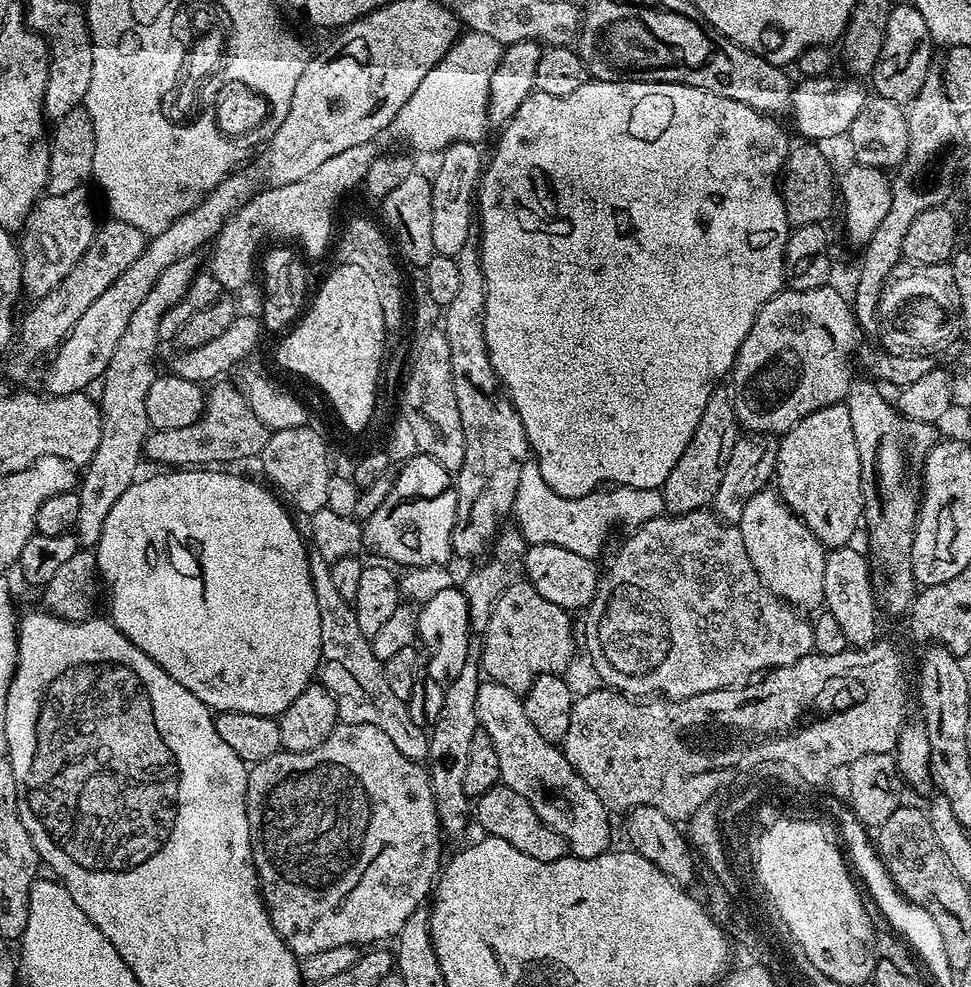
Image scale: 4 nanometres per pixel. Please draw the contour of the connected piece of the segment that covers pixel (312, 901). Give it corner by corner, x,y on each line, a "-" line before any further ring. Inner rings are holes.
337,723
330,738
309,752
278,751
266,762
258,762
248,768
248,789
246,790
246,806
248,807
248,825
250,826
250,842
252,843
252,861
256,867
256,877
260,880
260,895
264,897
264,905
268,907
268,916
272,920
274,930
286,942
286,946
298,958
332,952
342,946
376,946
399,937
402,926
406,926
406,918
414,914
429,899
438,873
442,868
440,860
440,815
436,809
436,799
432,796
432,783
428,781
428,773
423,763
403,756
378,730
378,726
365,724

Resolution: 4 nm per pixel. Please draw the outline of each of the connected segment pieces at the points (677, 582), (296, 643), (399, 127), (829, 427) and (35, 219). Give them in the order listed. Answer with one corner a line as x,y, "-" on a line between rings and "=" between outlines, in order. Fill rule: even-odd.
701,510
698,512
688,512
684,516
678,516
675,514
665,514
654,518
650,522
641,524
639,528
635,529
631,533
632,536
624,545
620,548
620,553
616,556
616,561
612,564
612,569
608,572
608,577
603,577
602,583
599,585
596,599
592,601
590,605
590,613
592,612
592,633
588,636
588,652
592,655
592,664
596,667
596,672
601,676
603,683
607,687
624,693
629,698
663,698
666,700
689,700
698,695
704,695
707,692
714,692
716,690
722,690
723,688
739,688
749,682
755,681
761,674
767,673
774,668
785,668
790,666
794,662
798,662
802,657
809,655
813,651
813,644
815,642
815,630
813,628
813,621
811,619
803,620
801,613
797,609
793,608
791,604
787,604
786,601
780,599
779,596
775,596
771,590
767,588
762,582
762,578
757,574
754,568
754,562
750,562
750,554
746,554
746,542
742,540
742,534
739,527
735,523
725,522
716,515
712,510
=
160,470
157,476
137,479
126,494
114,502
94,551
107,595
108,592
112,595
110,619
117,630
126,634
126,638
142,650
142,654
154,658
154,662
158,662
158,666
162,666
174,682
182,682
182,686
186,686
186,690
190,690
190,694
211,708
213,713
241,712
276,718
286,711
294,698
298,698
298,694
302,694
302,690
313,683
317,675
320,666
320,624
312,624
312,620
284,620
284,624
280,624
280,620
276,620
280,596
288,600
288,608
312,608
312,600
300,600
300,564
292,560
292,540
298,525
292,521
293,513
281,503
271,487
232,471
236,470
=
465,31
399,110
391,131
396,131
410,147
420,152
440,154
452,144
479,145
480,139
490,131
488,95
501,55
502,46
494,42
490,34
=
847,403
831,404
822,410
812,412
806,418
802,418
802,422
798,422
798,426
794,426
790,431
783,433
779,437
780,449
778,450
778,458
776,459
776,474
774,477
775,487
778,489
780,496
784,499
793,512
802,518
802,522
816,537
825,549
842,548
853,543
852,535
859,529
862,524
864,514
864,491
862,490
862,470
860,469
860,459
858,458
858,442
854,438
854,422
850,422
850,410
=
78,187
66,194
54,195
49,193
37,201
36,207
28,216
28,222
19,237
18,249
22,257
22,288
32,298
39,298
50,290
54,290
58,283
77,265
78,259
86,252
98,227
98,219
86,198
86,188

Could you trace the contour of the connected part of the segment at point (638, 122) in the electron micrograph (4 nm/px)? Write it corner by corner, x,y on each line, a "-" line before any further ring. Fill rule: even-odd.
592,80
584,84
582,90
574,90
566,98
554,98
554,94
542,94
533,91
532,95
518,106
518,110
503,125
500,141
496,144
496,153
492,160
487,161
482,173
482,183
478,188
478,222
482,224
482,236
478,238
480,249
480,265
484,270
486,282
487,304
484,311
484,333
487,336
488,353
490,362
498,374
504,391
508,393
509,400
518,410
522,418
522,426
528,435
528,447
534,453
534,459
542,470
542,478
546,478
546,486
554,490
562,498
577,500
597,491
601,486
619,486
621,488
658,488
663,489
666,478
670,478
670,472
674,466
678,466
678,460
686,450
688,443
694,438
698,426
702,422
702,414
706,410
706,402
721,387
720,380
729,375
736,361
738,350
746,342
758,314
770,298
774,298
785,287
784,278
784,251
788,245
790,225
782,188
778,181
782,176
785,160
788,159
790,143
779,119
767,116
764,112
754,110
742,102
734,102
732,98
722,98
713,92
707,92
694,86
685,84
651,84
650,82
634,82
623,80
622,82
602,82

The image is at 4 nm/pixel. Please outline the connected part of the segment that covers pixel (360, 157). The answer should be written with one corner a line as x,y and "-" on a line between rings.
375,143
353,146
350,150
329,158
304,181
280,187
266,187
251,198
246,206
242,206
225,222
210,248
210,274
218,278
221,289
228,291
229,288
236,292
239,288
246,287
251,282
252,275
257,275
258,253
269,242
287,242
292,246
300,243
299,251
305,257
322,255
332,240
332,211
355,184
356,187
363,185
367,168
378,156
376,147

